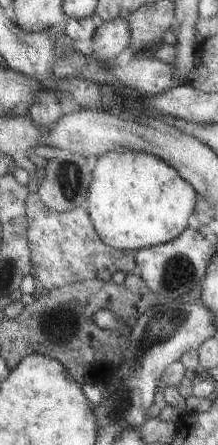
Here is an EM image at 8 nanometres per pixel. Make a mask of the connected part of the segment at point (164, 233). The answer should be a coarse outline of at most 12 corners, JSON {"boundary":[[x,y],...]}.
{"boundary":[[98,157],[88,208],[119,250],[174,240],[197,192],[162,158]]}

